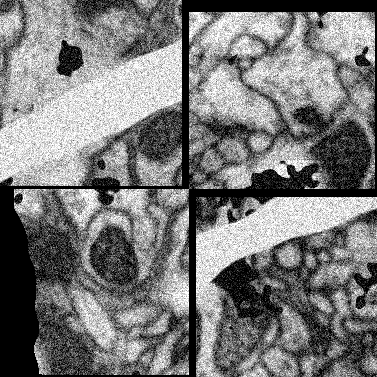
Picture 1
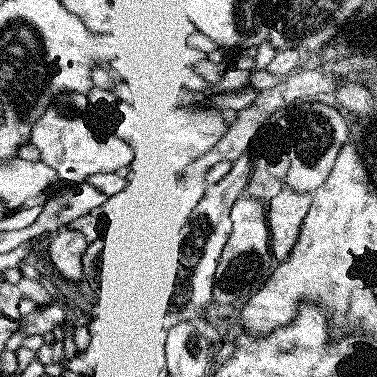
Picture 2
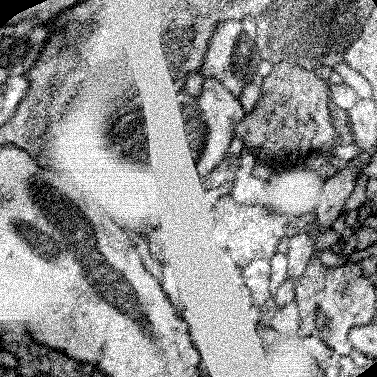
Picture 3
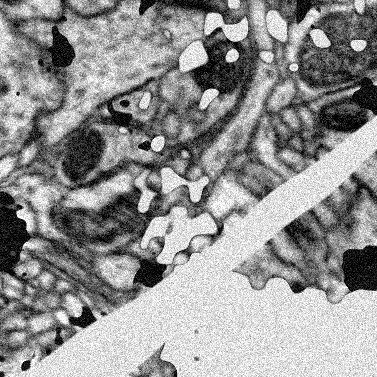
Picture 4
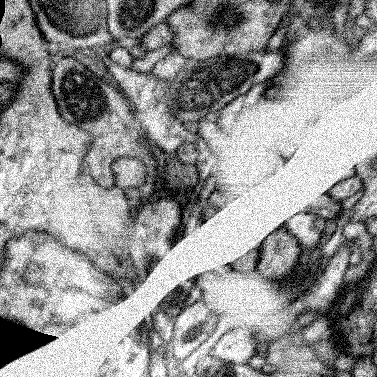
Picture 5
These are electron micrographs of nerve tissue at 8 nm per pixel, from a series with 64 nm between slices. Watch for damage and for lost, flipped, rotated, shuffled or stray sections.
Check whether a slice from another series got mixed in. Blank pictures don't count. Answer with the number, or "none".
3

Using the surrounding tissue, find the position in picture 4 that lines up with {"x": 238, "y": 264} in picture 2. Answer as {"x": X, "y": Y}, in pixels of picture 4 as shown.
{"x": 95, "y": 152}

